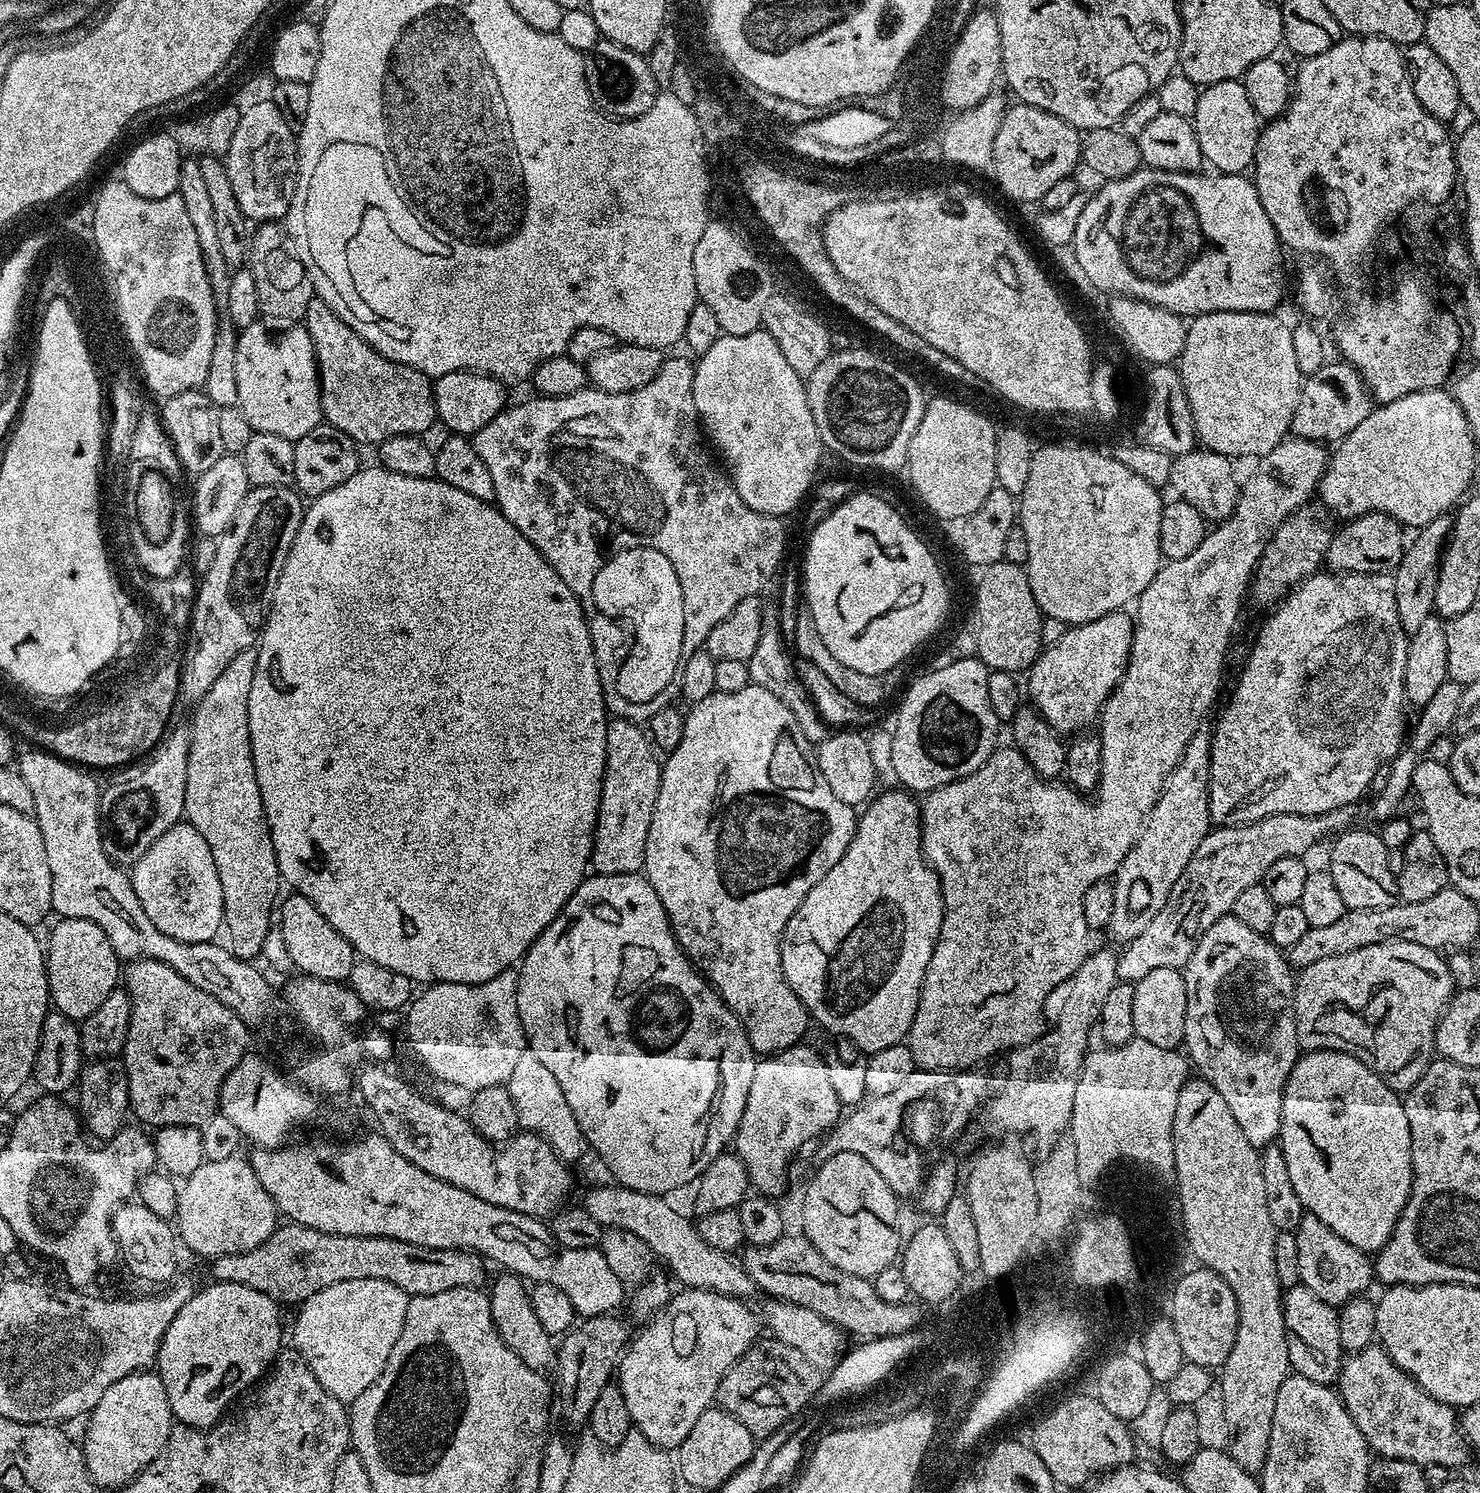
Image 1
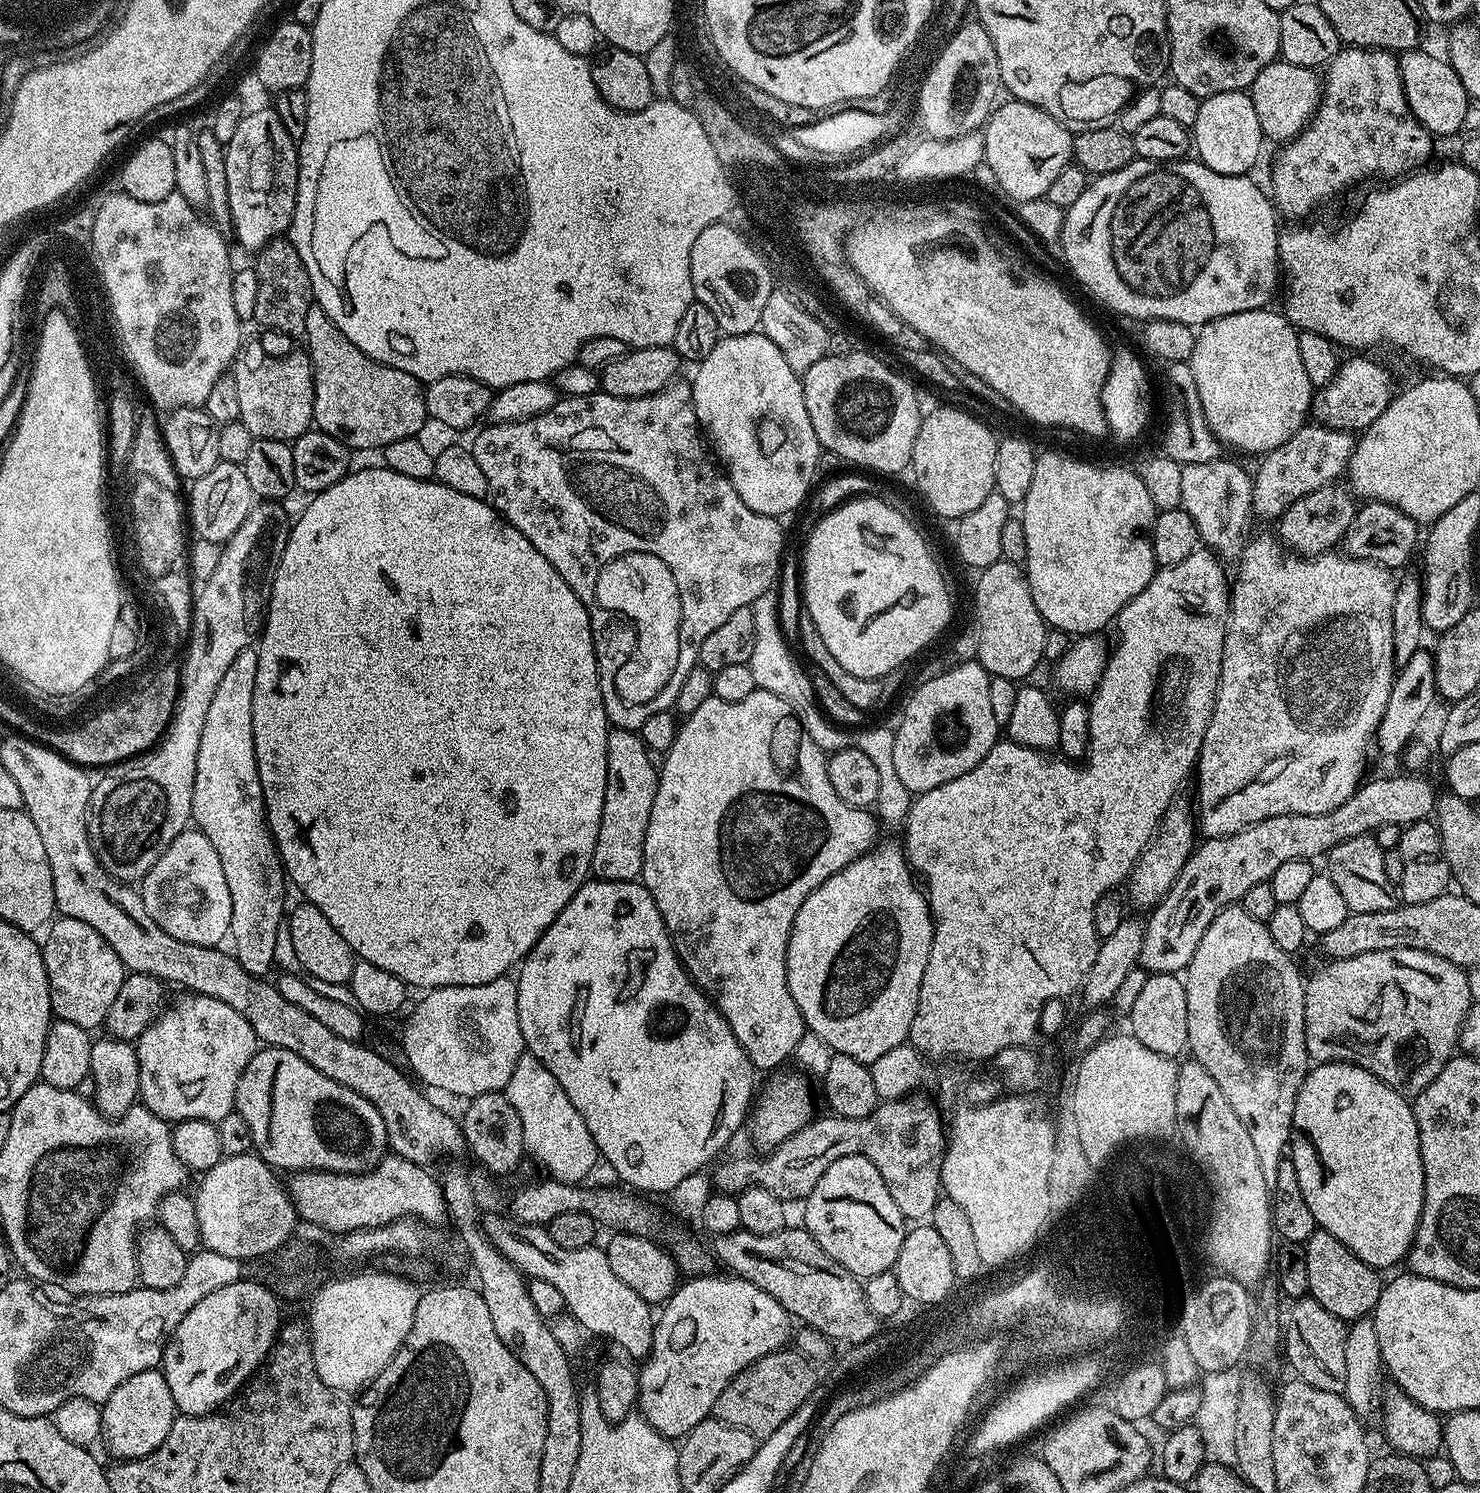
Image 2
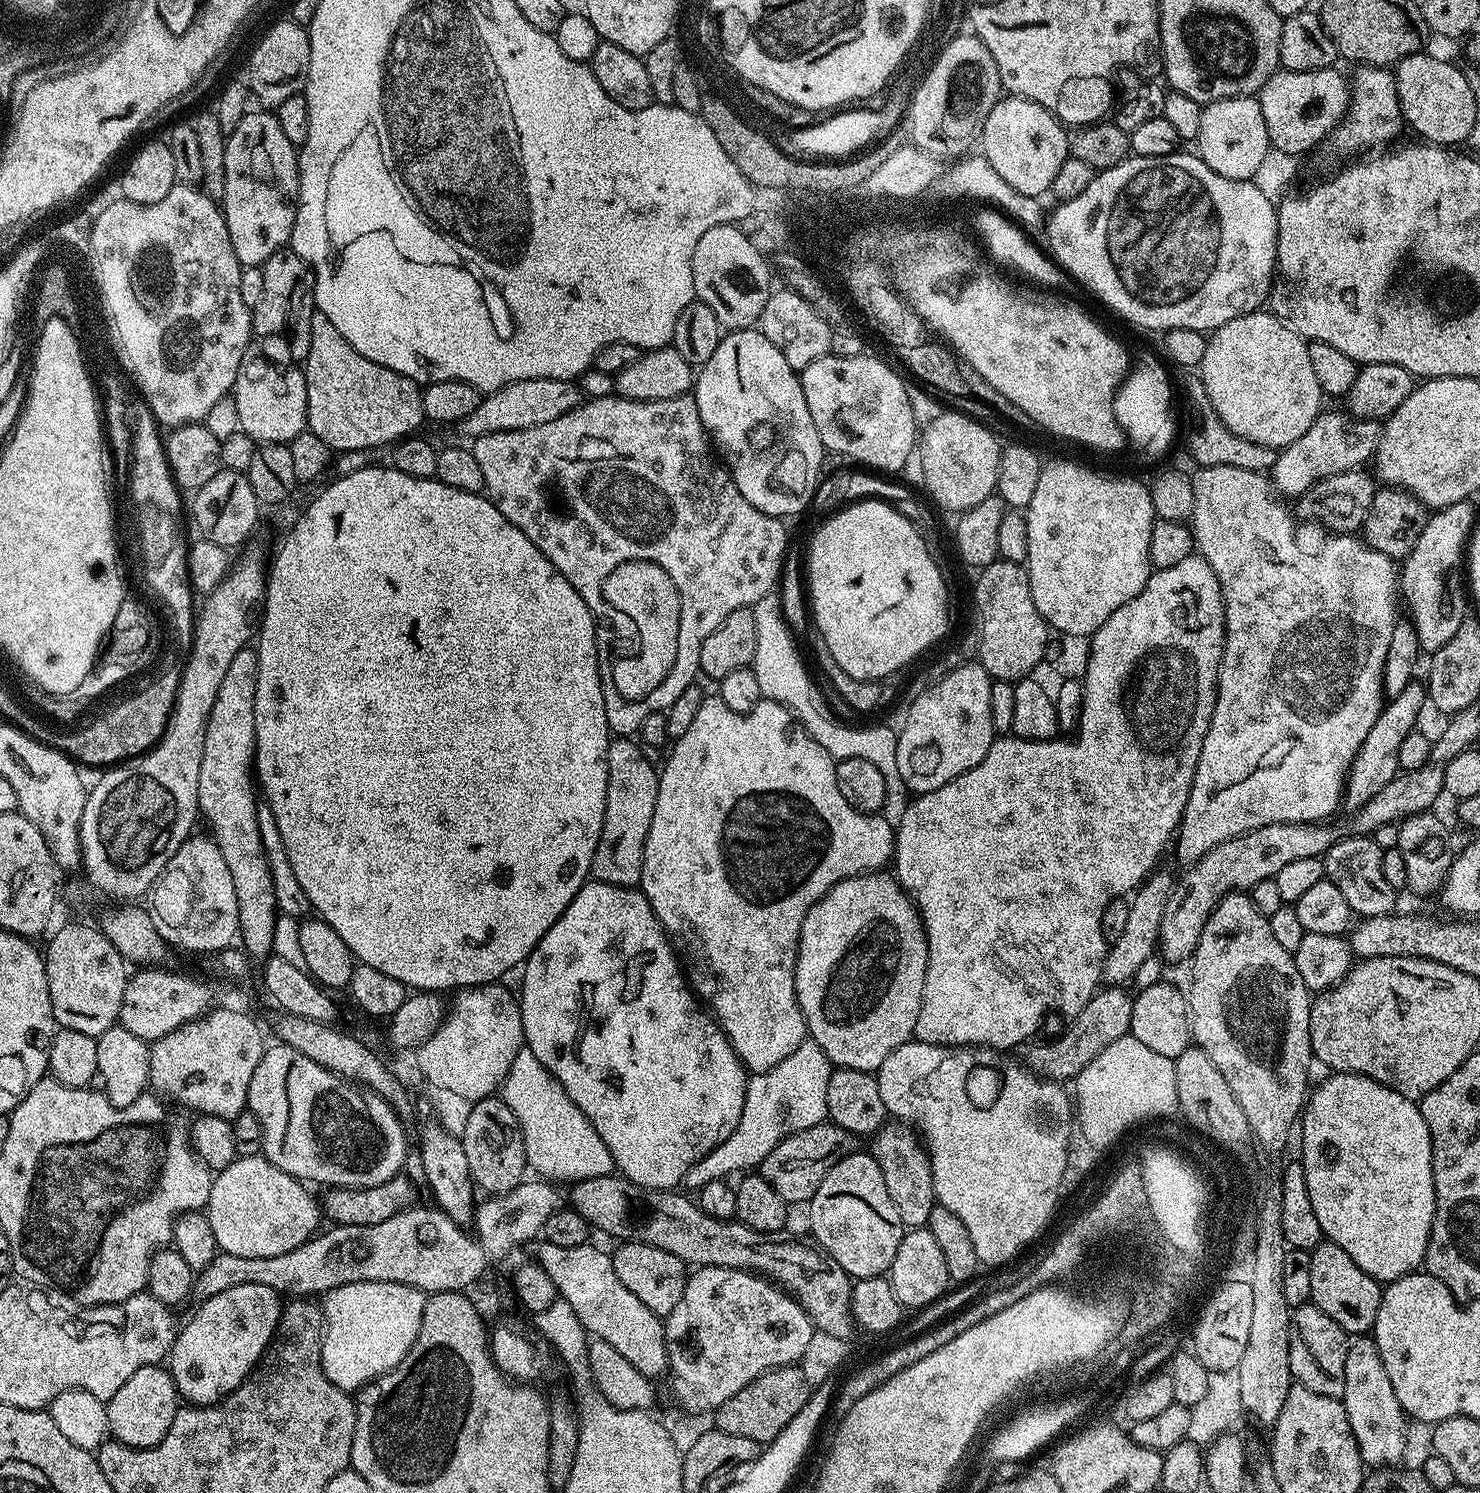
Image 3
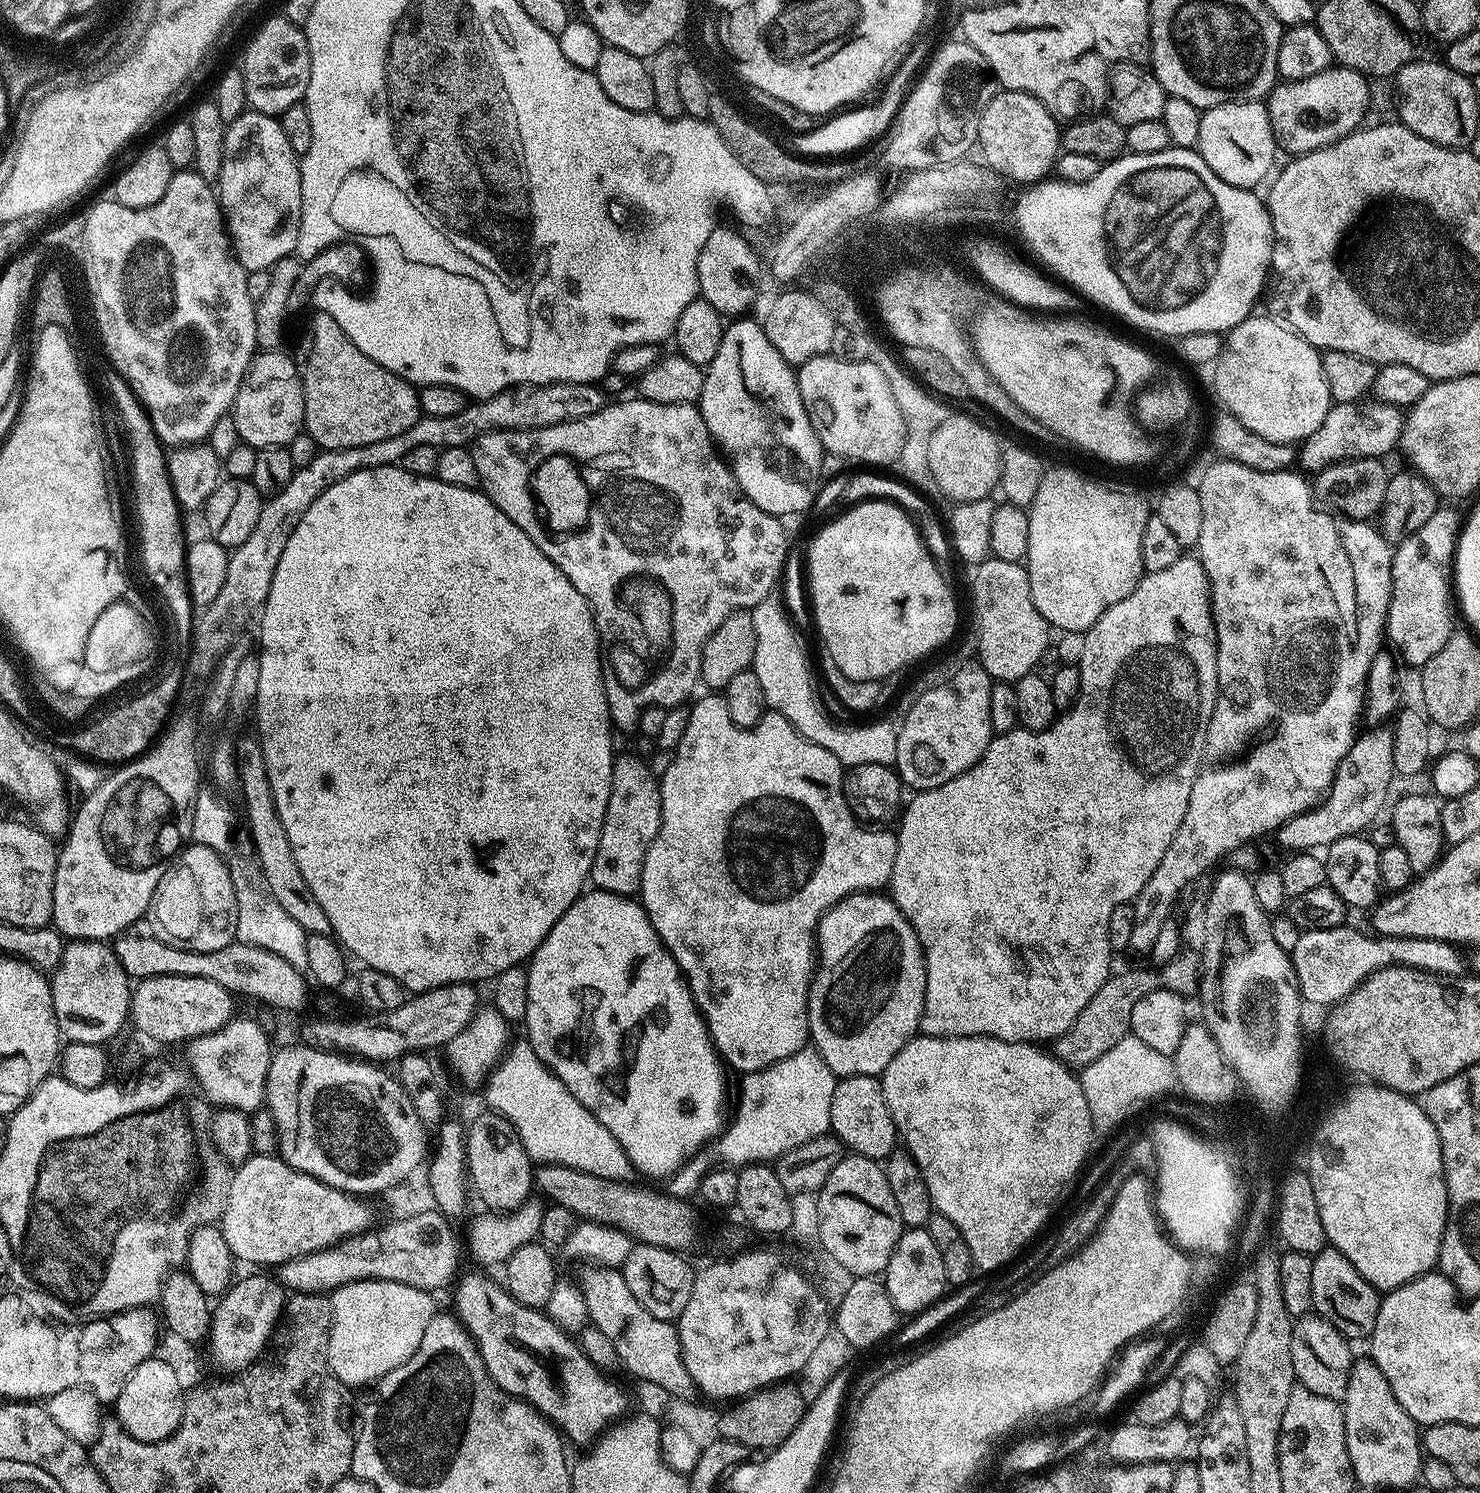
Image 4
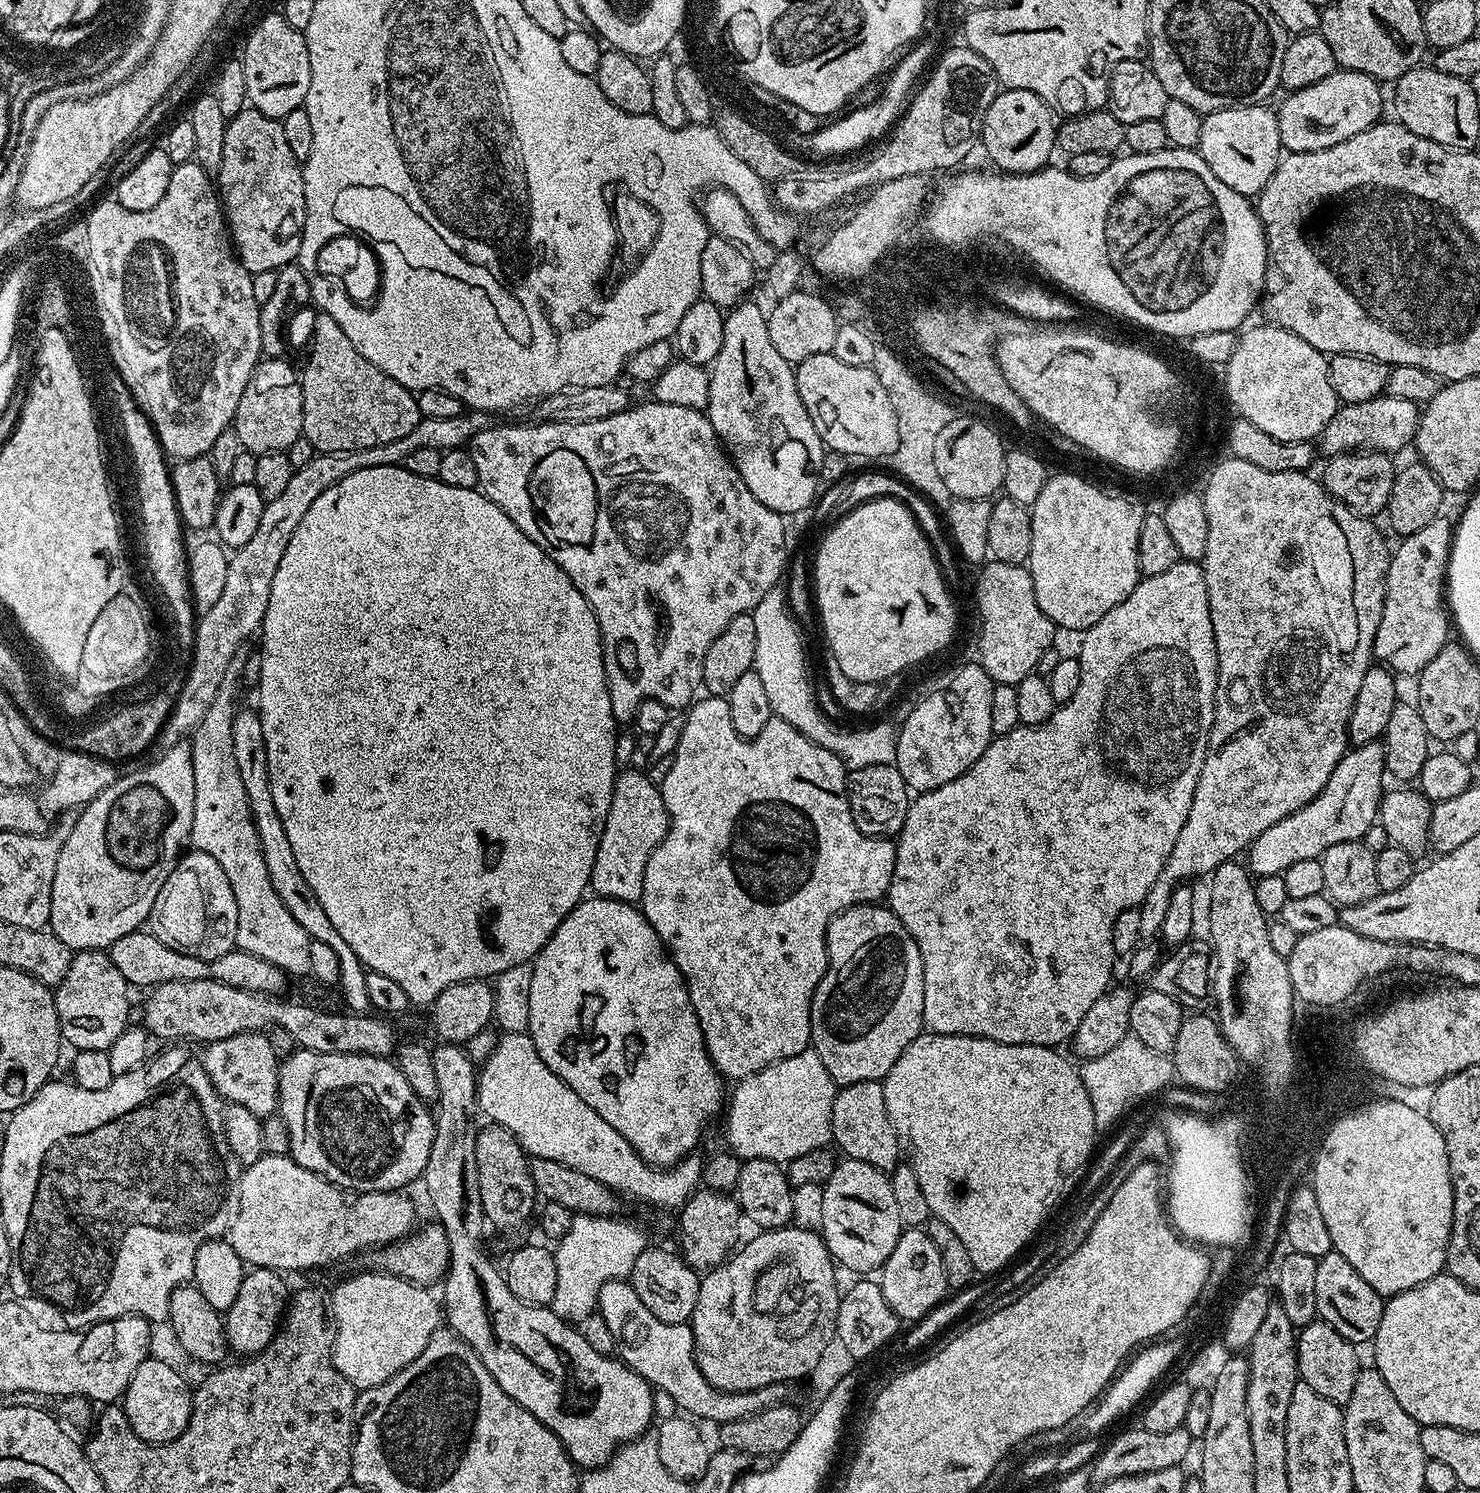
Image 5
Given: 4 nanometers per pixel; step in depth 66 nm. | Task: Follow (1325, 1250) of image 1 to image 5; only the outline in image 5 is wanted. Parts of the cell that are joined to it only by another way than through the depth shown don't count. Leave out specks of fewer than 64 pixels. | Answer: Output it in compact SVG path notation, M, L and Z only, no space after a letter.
M1334 1250L1319 1257L1316 1265L1317 1317L1338 1330L1338 1334L1351 1344L1363 1346L1367 1340L1368 1343L1375 1341L1378 1322L1384 1313L1385 1297L1379 1296L1374 1286L1370 1286L1370 1282L1366 1282L1366 1278L1362 1278L1362 1274L1358 1274L1358 1270L1354 1270L1354 1266Z

